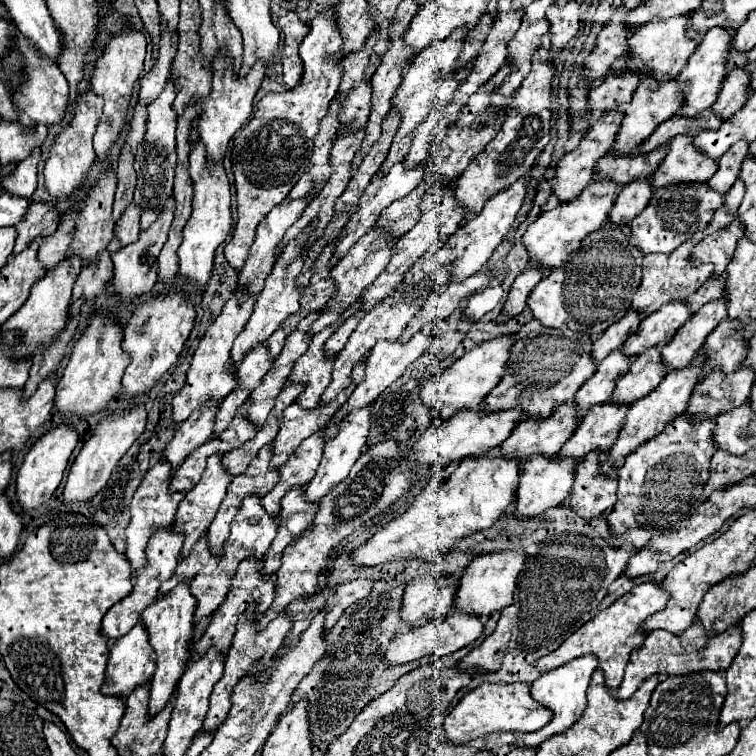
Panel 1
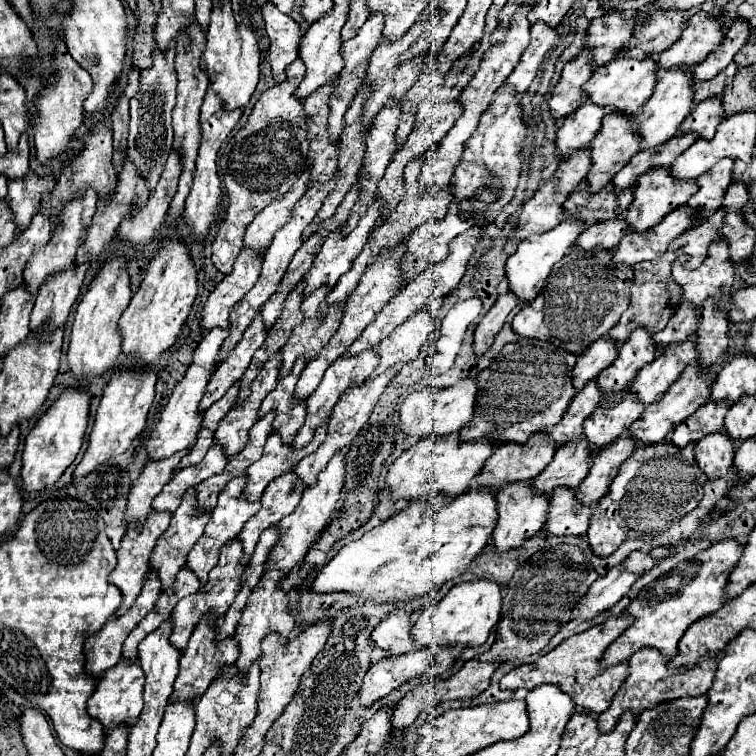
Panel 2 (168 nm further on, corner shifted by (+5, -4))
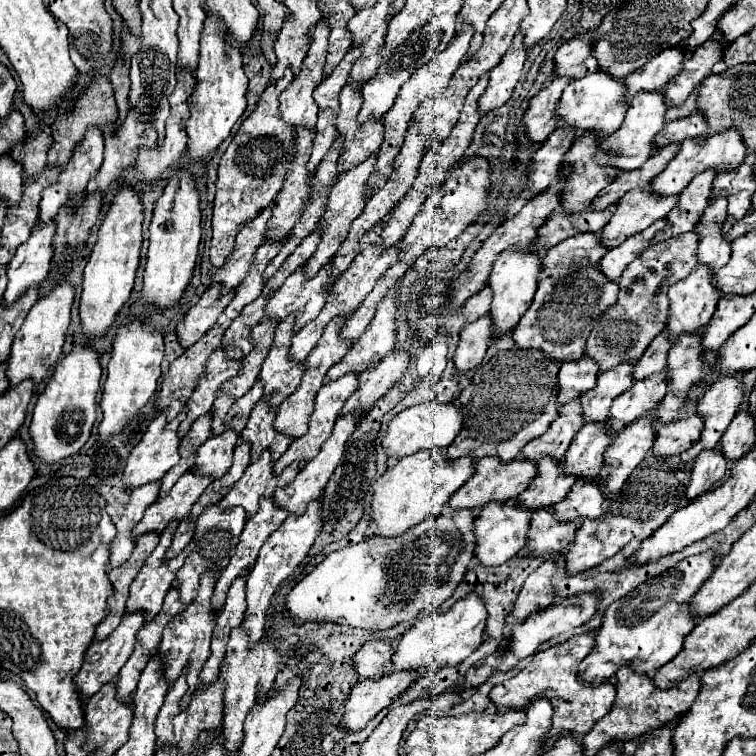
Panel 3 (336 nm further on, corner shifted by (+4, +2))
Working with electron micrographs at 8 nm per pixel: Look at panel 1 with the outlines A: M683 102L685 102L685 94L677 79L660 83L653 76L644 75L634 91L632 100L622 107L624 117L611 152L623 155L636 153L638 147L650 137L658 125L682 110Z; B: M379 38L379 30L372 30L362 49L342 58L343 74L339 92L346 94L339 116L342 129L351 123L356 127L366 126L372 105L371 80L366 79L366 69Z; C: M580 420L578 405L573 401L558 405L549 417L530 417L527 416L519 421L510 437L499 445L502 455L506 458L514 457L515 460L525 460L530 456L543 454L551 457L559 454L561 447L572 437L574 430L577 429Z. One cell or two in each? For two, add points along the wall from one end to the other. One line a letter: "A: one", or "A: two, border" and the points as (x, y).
A: one
B: one
C: one

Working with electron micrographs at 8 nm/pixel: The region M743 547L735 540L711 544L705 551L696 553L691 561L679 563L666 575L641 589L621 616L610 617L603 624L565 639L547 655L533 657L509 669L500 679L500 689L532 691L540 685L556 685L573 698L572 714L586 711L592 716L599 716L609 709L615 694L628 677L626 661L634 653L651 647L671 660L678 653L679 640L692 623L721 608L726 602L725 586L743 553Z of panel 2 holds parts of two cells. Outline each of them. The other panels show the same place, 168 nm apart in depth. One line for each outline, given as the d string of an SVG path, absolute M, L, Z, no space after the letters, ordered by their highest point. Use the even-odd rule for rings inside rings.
M735 540L711 544L705 551L696 553L691 561L679 563L666 575L641 589L637 598L623 612L632 618L631 624L607 647L601 656L600 669L605 670L624 663L645 647L657 649L669 660L675 657L679 640L692 623L716 613L726 602L725 586L728 585L729 575L743 553L743 547L744 545Z
M622 613L621 616L610 617L606 619L603 624L590 627L582 633L573 635L565 639L553 651L549 651L547 655L542 657L533 657L524 662L522 665L508 670L506 675L500 679L500 689L512 690L528 689L532 691L540 685L556 685L566 693L568 697L573 698L573 712L586 711L592 716L599 716L605 710L609 709L613 698L621 684L628 677L628 668L626 662L614 665L608 669L600 669L601 656L605 653L607 647L617 639L629 624L632 618L628 614Z

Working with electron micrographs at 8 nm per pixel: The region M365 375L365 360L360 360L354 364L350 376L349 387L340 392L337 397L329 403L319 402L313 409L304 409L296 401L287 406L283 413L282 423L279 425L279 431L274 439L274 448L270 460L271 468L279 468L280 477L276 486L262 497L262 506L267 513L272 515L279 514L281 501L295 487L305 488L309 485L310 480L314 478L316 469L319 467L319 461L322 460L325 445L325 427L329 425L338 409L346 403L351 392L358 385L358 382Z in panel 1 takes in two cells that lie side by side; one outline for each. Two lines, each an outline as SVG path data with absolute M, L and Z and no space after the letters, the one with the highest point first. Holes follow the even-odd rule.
M360 360L354 364L350 376L350 384L349 387L346 388L345 391L340 392L337 397L331 400L329 403L319 402L313 409L304 409L301 405L297 404L296 401L287 406L286 410L283 413L282 423L279 425L279 431L276 434L276 438L274 439L274 448L272 450L272 456L270 460L271 468L280 468L280 466L286 461L288 458L295 453L296 449L299 449L300 444L311 437L313 433L320 431L320 429L325 428L329 425L329 421L331 421L338 409L341 409L342 405L346 403L351 392L353 392L354 388L358 385L358 382L364 378L365 375L365 360Z
M325 428L304 440L299 449L279 468L280 477L276 486L262 497L262 506L267 513L279 514L281 501L295 487L305 488L314 478L319 461L322 460L325 445Z

